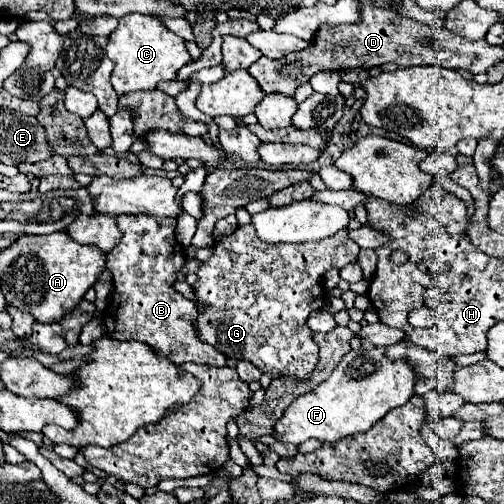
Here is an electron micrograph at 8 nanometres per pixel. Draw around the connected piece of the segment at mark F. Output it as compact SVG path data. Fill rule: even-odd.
M385 348L371 352L351 350L335 366L331 376L313 392L303 394L291 402L285 414L275 424L275 440L301 444L309 438L319 442L337 442L345 436L367 432L377 420L397 406L403 406L413 396L415 372L407 362L391 362L385 358Z

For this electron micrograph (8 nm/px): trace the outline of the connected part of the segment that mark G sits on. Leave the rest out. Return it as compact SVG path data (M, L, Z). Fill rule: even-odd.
M245 224L245 226L239 226L233 234L229 234L227 238L219 240L213 244L213 250L211 250L211 256L209 260L205 260L199 270L197 270L197 282L193 284L193 292L195 292L195 300L197 300L197 320L195 320L195 330L201 338L201 342L207 342L211 346L215 346L221 354L225 354L227 358L231 360L247 360L251 362L253 366L257 366L263 374L271 374L273 378L281 378L281 376L293 376L297 380L307 380L307 376L315 370L317 366L317 352L319 352L319 346L313 342L311 338L311 330L307 326L307 318L311 312L315 310L321 310L323 308L323 298L327 298L325 290L321 288L321 276L323 272L331 270L331 268L341 268L341 266L347 266L351 262L355 262L357 254L359 254L359 246L355 242L351 242L351 238L347 238L347 228L341 230L339 234L331 236L331 238L325 238L325 240L319 240L319 242L307 242L307 244L269 244L269 242L259 242L257 234L255 234L255 228L251 224Z

